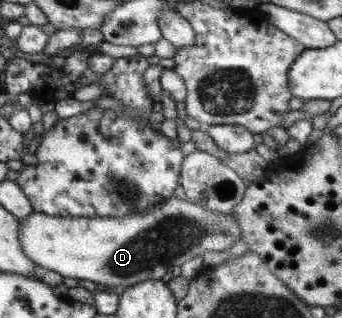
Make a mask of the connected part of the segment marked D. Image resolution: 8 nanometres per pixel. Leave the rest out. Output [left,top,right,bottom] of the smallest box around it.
[18,197,240,288]

